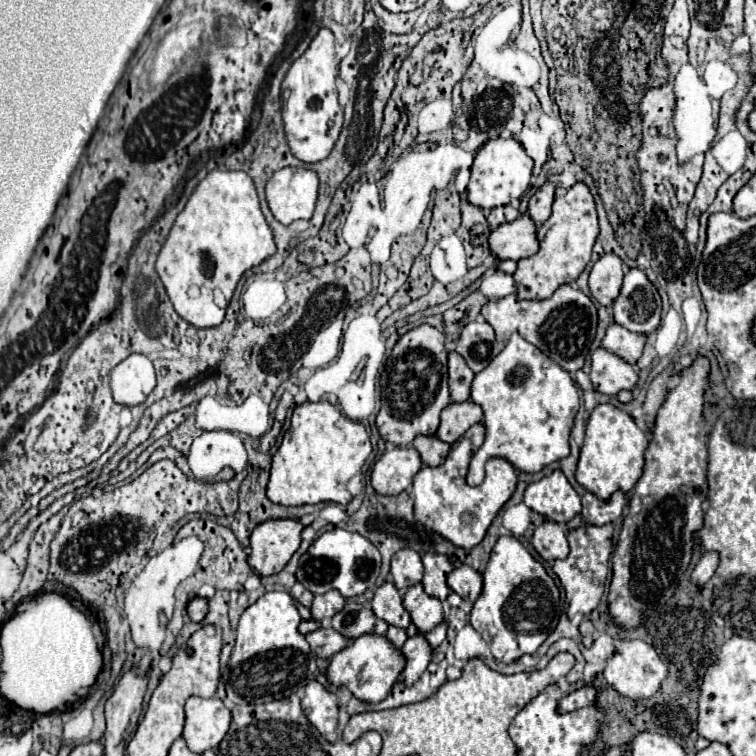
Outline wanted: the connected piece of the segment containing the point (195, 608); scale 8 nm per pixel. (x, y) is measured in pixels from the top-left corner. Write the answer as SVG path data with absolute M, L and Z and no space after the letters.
M194 598L190 600L188 604L188 616L192 622L202 622L204 616L208 612L208 600L202 600L202 598Z

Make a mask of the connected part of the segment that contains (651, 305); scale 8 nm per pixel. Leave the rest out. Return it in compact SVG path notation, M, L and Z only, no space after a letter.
M630 268L624 276L620 296L614 302L616 324L632 332L650 334L660 324L660 310L662 302L654 284L642 270Z

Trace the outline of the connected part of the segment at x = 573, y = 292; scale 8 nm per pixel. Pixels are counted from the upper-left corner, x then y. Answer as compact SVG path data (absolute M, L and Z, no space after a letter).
M568 284L560 286L546 300L518 300L516 294L510 294L500 300L490 300L482 308L482 316L494 328L498 342L508 342L510 336L518 332L570 374L584 366L590 344L596 336L596 320L598 320L592 300L584 292Z

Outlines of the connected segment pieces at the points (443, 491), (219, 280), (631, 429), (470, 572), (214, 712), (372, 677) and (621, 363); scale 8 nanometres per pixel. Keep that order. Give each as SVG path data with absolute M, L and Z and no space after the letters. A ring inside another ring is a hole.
M474 424L460 440L456 440L448 452L448 458L442 466L436 468L422 468L414 476L412 486L412 498L414 498L414 516L418 522L422 522L426 528L442 534L446 540L450 540L454 546L460 548L474 548L482 542L488 526L496 518L498 510L506 504L506 500L512 496L516 488L518 474L502 458L492 458L486 464L486 478L480 486L468 486L466 484L466 472L472 454L478 450L478 440L484 440L484 426Z
M212 170L192 192L188 204L178 214L170 234L158 252L156 272L174 304L174 310L196 328L212 328L224 320L226 304L232 298L232 292L246 270L268 260L276 252L274 236L270 226L264 220L264 214L258 204L256 188L252 178L240 170ZM218 290L222 290L222 304L218 302Z
M598 404L586 424L586 436L580 448L580 460L576 468L576 480L602 500L608 500L616 490L630 492L640 478L640 472L644 472L646 448L648 438L628 412L612 404Z
M466 564L454 568L448 576L448 586L464 600L476 600L482 592L482 574Z
M188 698L184 706L184 740L188 748L202 754L208 748L216 748L230 728L230 710L220 698Z
M364 634L360 638L354 638L344 650L340 650L336 656L330 658L326 676L332 686L348 688L356 700L374 704L384 700L384 696L392 690L402 670L404 670L404 656L396 646L392 646L386 640L386 636Z
M598 348L592 354L592 372L590 380L594 384L594 390L616 396L620 390L632 390L638 382L638 374L632 364L628 364L624 358Z

